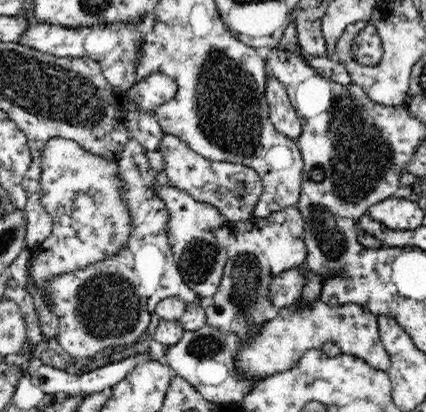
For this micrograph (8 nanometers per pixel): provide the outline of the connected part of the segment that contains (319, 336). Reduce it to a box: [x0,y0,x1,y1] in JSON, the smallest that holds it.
[233,299,390,380]

